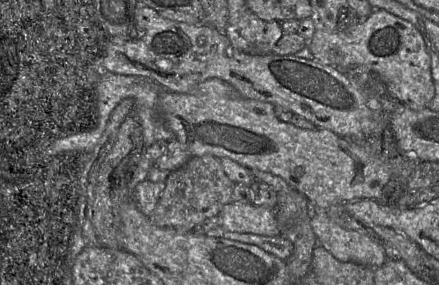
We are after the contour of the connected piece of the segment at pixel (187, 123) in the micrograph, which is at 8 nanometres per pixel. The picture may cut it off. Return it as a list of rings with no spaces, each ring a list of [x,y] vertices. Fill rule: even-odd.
[[[219,78],[200,82],[189,93],[163,89],[159,95],[159,114],[175,134],[175,139],[189,151],[192,157],[210,155],[218,159],[229,158],[246,168],[279,176],[291,188],[303,194],[310,203],[311,227],[318,245],[330,252],[337,260],[353,262],[372,269],[382,267],[387,261],[385,250],[380,244],[365,234],[339,226],[327,215],[327,209],[335,204],[364,199],[379,201],[384,187],[391,180],[391,173],[384,162],[373,159],[360,144],[327,129],[307,130],[298,128],[290,122],[283,122],[276,116],[274,105],[245,98],[232,85]]]

